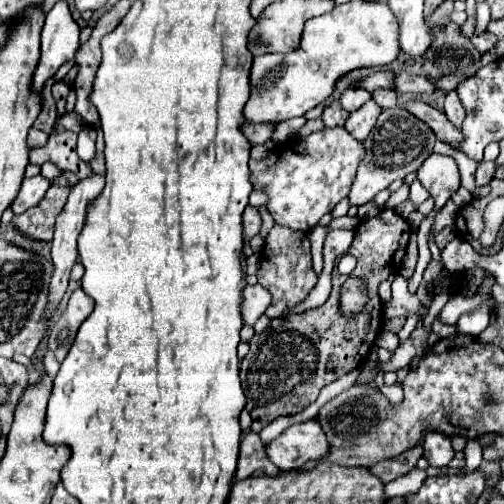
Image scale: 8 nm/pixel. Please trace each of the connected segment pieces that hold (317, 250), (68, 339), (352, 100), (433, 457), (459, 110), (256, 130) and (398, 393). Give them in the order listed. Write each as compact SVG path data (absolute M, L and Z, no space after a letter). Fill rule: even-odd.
M315 226L309 230L309 240L311 240L311 254L313 254L313 268L319 274L323 268L323 242L325 236L329 234L329 226Z
M81 288L73 290L67 308L55 318L55 322L51 324L49 334L47 334L49 350L55 354L55 358L59 362L65 360L79 326L91 314L91 310L93 310L93 300Z
M347 88L345 92L341 92L339 102L347 112L355 112L359 110L367 100L371 100L371 92L361 90L361 88Z
M427 432L425 434L425 442L423 442L423 456L429 460L431 466L441 468L447 466L453 458L453 448L451 448L451 440L439 432Z
M449 90L447 92L447 98L445 98L445 114L447 114L447 118L451 120L451 124L455 128L461 128L463 118L465 118L465 110L463 110L463 106L461 106L459 96L457 96L455 90Z
M245 122L243 126L243 134L247 136L247 140L255 146L255 144L267 144L275 132L275 122L259 122L259 124L251 124L251 122Z
M393 384L393 386L381 386L381 394L393 402L393 404L399 404L403 400L403 388L401 384Z

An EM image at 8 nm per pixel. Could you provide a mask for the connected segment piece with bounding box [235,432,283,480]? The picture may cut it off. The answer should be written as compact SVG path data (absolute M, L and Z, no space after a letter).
M255 432L247 434L241 440L241 452L239 452L239 464L237 464L235 478L245 480L253 472L263 472L267 476L277 476L277 474L283 472L281 468L277 468L269 460L269 456L265 452L265 446L263 446L263 442L259 440L259 436Z

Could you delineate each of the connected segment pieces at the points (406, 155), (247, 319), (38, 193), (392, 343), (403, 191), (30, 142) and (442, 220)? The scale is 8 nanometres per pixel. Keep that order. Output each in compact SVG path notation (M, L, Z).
M405 108L383 110L381 116L377 118L375 128L371 130L371 134L365 140L367 156L363 158L363 162L361 162L361 166L357 170L355 184L353 184L351 192L349 192L351 204L363 206L363 204L371 202L381 190L385 190L393 180L405 178L407 174L417 172L419 166L433 152L435 142L437 142L435 132L425 122L421 122L419 118L409 114Z
M255 284L255 286L247 286L245 292L243 292L243 296L245 296L243 310L241 310L243 322L253 326L253 324L257 322L257 318L259 318L261 314L265 314L267 306L271 304L271 294L269 294L269 290L263 288L261 284Z
M39 174L39 176L33 176L33 178L25 178L23 184L21 184L19 194L15 196L15 200L13 200L13 204L11 204L13 212L15 212L15 214L21 214L21 212L25 212L27 208L39 204L39 202L43 200L47 188L49 188L49 182L47 182L41 174Z
M383 330L383 332L377 336L377 342L375 342L375 344L381 346L381 348L387 348L389 352L393 352L393 350L399 346L399 338L397 338L397 334Z
M403 184L397 192L391 194L389 200L385 204L385 208L389 208L391 210L395 210L396 207L408 199L409 196L409 186Z
M31 128L28 132L27 145L28 147L43 146L48 141L49 135L41 130Z
M449 200L449 202L439 210L439 214L435 214L435 222L433 222L431 230L429 230L429 240L433 240L435 232L443 230L445 226L453 226L453 224L455 224L455 214L457 214L457 206L453 204L452 200Z

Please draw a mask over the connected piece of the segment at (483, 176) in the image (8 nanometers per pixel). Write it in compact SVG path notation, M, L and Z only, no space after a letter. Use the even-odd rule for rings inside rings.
M483 160L481 166L477 166L477 172L475 172L475 180L477 180L477 186L483 186L483 184L489 184L491 178L493 178L493 172L495 172L495 162L487 162Z

